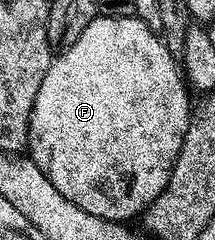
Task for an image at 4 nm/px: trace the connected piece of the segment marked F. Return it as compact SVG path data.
M100 16L93 19L89 28L85 28L85 32L81 32L79 39L60 54L63 55L60 58L58 55L52 61L49 72L45 72L45 80L41 80L41 88L37 91L37 100L33 100L26 153L35 161L37 168L41 168L41 172L45 172L45 176L51 181L53 188L57 188L57 192L61 192L61 196L65 196L65 200L77 204L77 208L85 208L85 212L110 222L126 223L131 220L127 218L138 219L147 206L153 204L153 200L157 200L157 196L161 196L165 184L169 184L169 176L173 172L177 152L181 148L187 124L191 120L193 98L191 102L190 96L187 95L189 86L185 81L184 71L181 69L176 55L169 52L162 37L156 31L149 29L141 19L134 16L129 18Z

